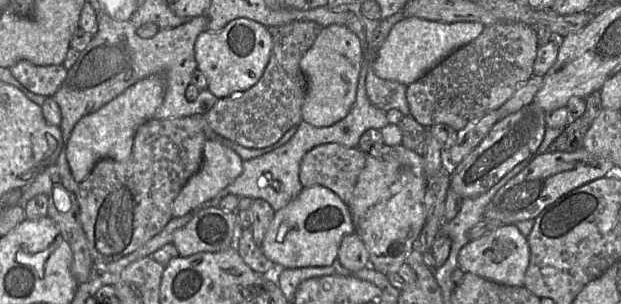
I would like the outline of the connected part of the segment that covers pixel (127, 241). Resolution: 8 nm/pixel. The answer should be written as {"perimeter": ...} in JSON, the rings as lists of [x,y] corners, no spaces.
{"perimeter":[[[293,21],[272,29],[273,49],[261,79],[249,90],[219,99],[205,114],[177,119],[151,119],[137,130],[128,160],[118,162],[103,159],[96,163],[86,180],[79,183],[76,199],[80,208],[82,227],[87,237],[94,265],[117,261],[136,251],[159,234],[173,218],[172,207],[181,189],[203,164],[203,149],[207,140],[226,138],[246,148],[262,149],[279,141],[293,126],[302,121],[302,106],[307,93],[307,80],[300,61],[312,47],[323,27],[312,21]]]}

